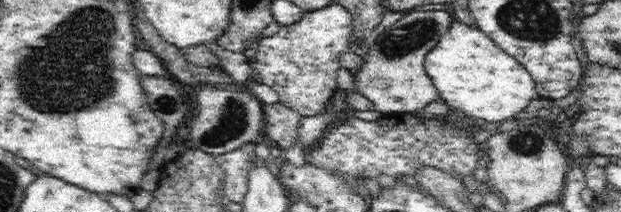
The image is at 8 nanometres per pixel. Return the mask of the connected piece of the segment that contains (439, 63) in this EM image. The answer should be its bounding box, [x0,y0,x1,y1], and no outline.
[426,22,538,122]

